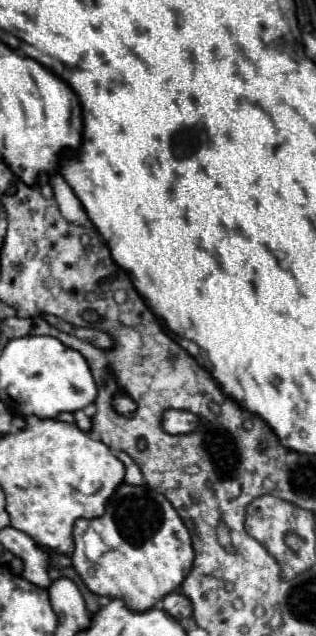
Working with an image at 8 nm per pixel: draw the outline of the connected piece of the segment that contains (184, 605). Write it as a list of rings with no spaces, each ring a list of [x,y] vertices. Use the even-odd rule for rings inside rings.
[[[171,592],[163,598],[161,602],[161,608],[173,616],[175,620],[183,620],[183,618],[189,618],[191,616],[191,602],[187,600],[187,596],[183,596],[181,592]]]

